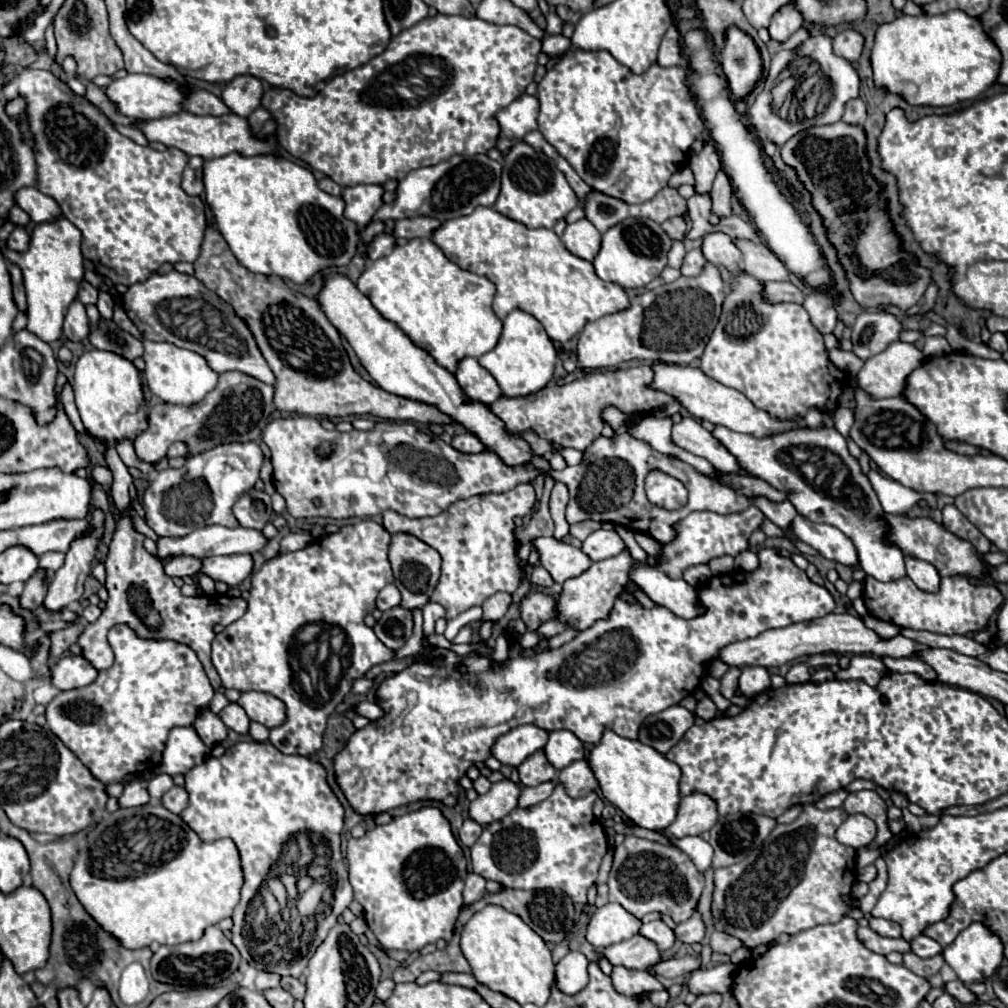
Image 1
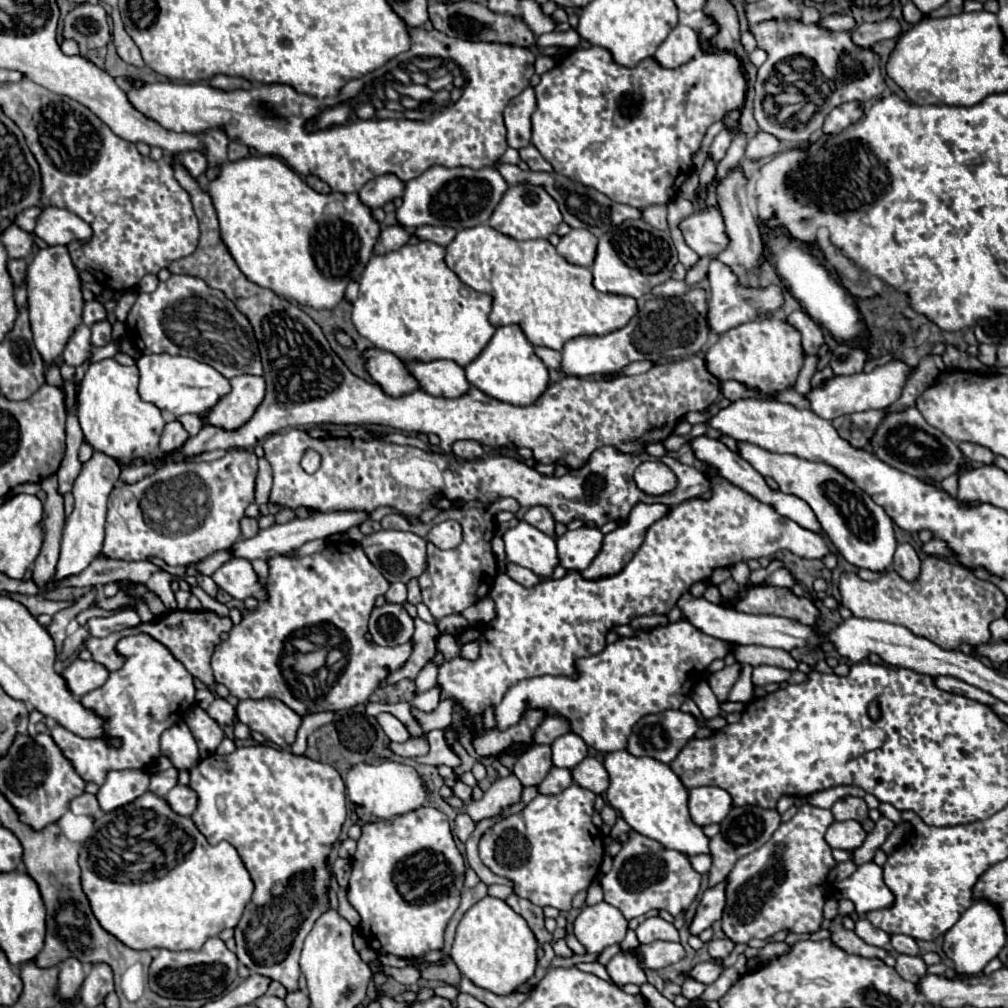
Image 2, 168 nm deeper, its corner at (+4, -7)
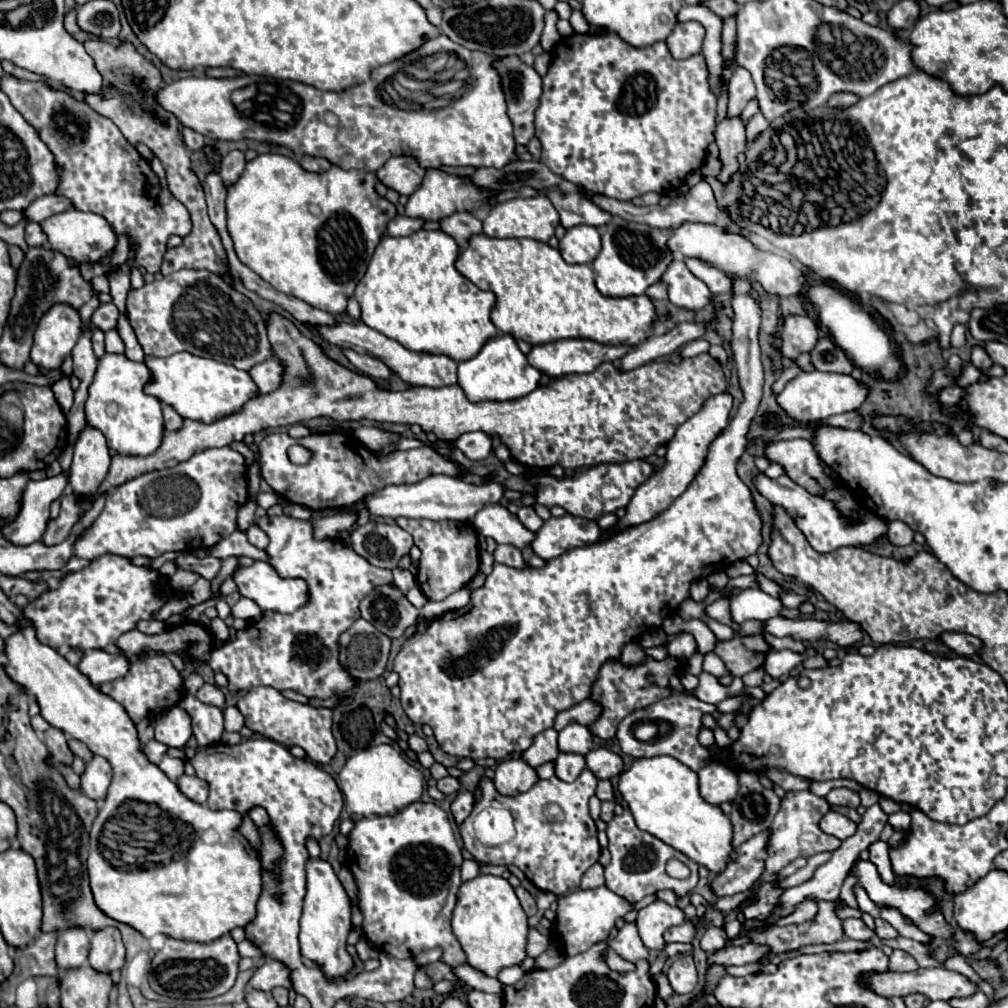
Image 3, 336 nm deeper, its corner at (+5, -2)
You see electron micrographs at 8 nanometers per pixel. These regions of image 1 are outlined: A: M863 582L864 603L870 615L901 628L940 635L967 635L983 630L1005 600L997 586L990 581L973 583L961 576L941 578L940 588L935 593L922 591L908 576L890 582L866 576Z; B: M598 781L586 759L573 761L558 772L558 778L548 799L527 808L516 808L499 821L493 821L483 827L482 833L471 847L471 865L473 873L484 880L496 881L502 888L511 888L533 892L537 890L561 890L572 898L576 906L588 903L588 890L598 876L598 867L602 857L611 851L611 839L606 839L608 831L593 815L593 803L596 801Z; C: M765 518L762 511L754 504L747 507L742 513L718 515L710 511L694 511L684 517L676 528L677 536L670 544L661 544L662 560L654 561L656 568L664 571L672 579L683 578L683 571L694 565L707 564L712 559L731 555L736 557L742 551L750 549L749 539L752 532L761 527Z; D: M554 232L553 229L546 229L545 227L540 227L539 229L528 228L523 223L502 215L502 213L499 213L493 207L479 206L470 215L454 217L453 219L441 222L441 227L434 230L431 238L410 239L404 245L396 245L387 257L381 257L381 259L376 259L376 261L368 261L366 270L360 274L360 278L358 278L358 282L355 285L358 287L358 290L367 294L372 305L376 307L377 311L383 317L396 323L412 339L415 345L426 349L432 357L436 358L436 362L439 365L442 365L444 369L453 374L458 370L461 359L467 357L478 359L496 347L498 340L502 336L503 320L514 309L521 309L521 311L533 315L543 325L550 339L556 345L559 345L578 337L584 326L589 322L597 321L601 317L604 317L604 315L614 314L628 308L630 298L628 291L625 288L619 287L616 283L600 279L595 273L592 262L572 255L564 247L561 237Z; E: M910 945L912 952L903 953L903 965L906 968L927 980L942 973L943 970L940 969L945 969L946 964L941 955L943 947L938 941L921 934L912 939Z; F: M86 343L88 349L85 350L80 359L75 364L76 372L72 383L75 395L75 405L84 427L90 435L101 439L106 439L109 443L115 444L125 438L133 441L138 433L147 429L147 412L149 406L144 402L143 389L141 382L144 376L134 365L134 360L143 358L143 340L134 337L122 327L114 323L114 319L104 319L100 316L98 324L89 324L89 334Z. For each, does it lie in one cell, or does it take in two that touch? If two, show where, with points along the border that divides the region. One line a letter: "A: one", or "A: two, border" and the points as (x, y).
A: one
B: two, border (558, 780), (572, 798), (585, 795), (591, 791), (594, 792)
C: one
D: two, border (431, 238), (461, 268), (485, 276), (494, 285), (495, 292), (492, 309), (502, 320)
E: two, border (910, 952), (917, 954), (921, 958), (940, 955)
F: two, border (90, 348), (113, 351), (132, 362)

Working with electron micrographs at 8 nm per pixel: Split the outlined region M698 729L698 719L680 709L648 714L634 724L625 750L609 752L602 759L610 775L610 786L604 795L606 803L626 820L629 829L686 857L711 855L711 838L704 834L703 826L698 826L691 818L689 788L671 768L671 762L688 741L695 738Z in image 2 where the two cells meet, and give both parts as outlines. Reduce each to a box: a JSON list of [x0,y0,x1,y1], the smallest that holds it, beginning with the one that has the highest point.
[[626,709,698,765],[602,749,711,857]]

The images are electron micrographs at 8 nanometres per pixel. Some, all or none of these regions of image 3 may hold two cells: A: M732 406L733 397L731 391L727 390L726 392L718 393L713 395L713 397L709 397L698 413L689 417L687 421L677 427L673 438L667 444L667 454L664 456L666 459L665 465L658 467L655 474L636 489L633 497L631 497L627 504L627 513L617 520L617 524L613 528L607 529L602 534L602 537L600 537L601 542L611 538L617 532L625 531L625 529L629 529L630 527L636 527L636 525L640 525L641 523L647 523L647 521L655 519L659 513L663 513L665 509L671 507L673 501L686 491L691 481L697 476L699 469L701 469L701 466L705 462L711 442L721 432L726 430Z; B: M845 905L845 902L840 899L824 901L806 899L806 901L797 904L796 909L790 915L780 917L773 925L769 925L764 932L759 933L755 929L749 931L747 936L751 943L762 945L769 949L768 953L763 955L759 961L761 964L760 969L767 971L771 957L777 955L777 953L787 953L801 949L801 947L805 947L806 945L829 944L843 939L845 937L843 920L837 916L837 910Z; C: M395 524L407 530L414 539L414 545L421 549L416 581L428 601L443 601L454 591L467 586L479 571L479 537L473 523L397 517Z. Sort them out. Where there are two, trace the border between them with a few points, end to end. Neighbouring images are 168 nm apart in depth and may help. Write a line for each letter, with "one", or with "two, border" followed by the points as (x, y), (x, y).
A: one
B: two, border (818, 901), (818, 908), (809, 920), (783, 926), (773, 925)
C: one

